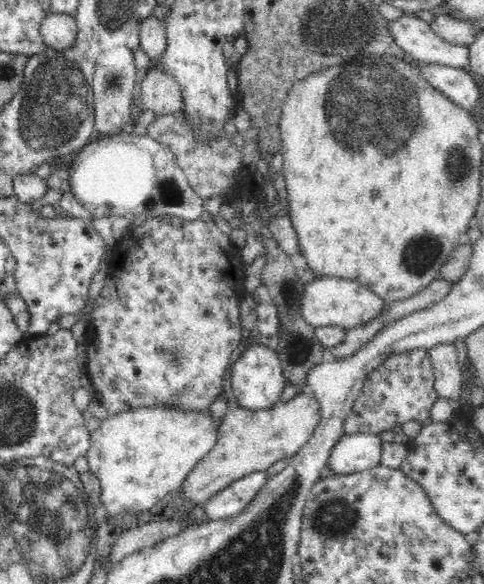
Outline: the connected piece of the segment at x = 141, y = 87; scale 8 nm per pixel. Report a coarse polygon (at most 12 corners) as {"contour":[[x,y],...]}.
{"contour":[[157,64],[137,94],[157,116],[182,111],[181,87]]}

